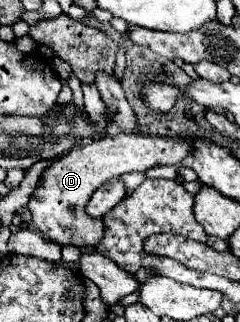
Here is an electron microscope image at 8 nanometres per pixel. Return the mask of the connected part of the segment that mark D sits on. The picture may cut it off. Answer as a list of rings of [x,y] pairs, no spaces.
[[[105,135],[99,141],[87,143],[83,147],[73,149],[65,157],[51,163],[41,181],[35,185],[35,191],[29,199],[29,211],[33,225],[41,231],[43,237],[57,245],[75,245],[75,247],[89,247],[97,245],[103,237],[103,221],[87,217],[85,205],[91,193],[105,183],[107,179],[119,177],[129,171],[141,171],[165,165],[177,165],[187,155],[191,155],[195,147],[191,141],[185,139],[169,139],[169,137],[149,137],[149,135]]]

